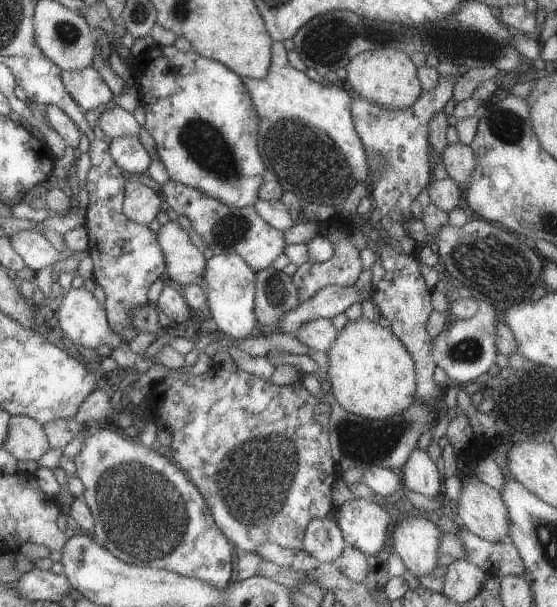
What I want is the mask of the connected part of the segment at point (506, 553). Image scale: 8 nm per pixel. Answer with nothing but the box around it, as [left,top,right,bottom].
[453,526,524,579]

